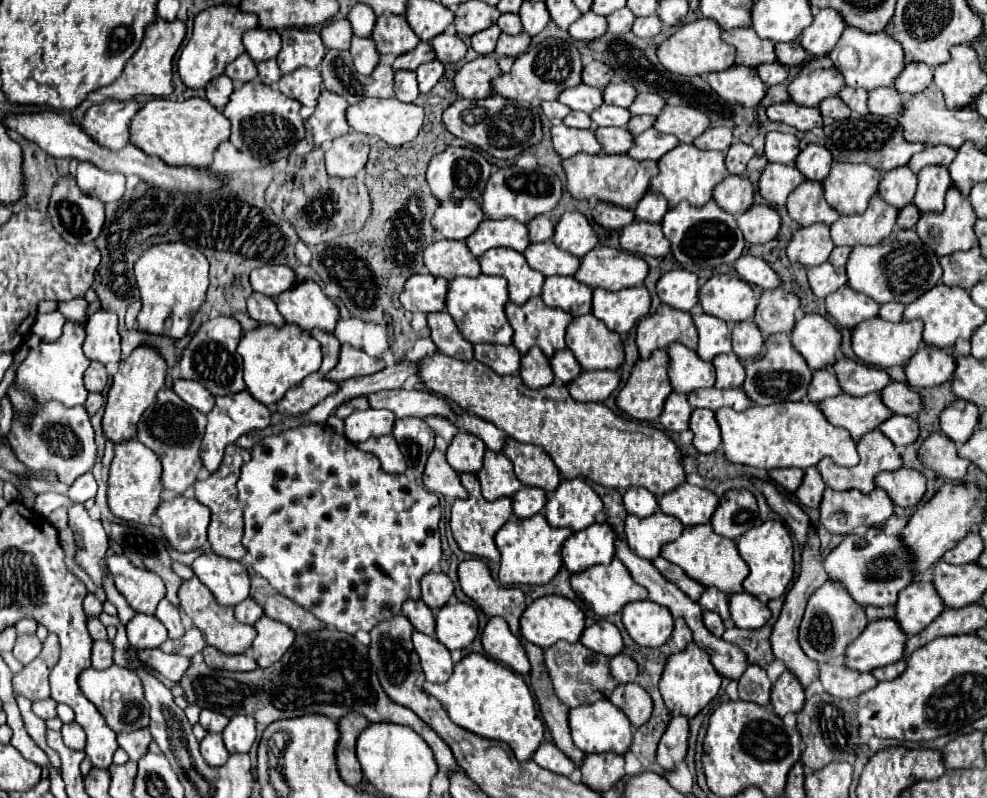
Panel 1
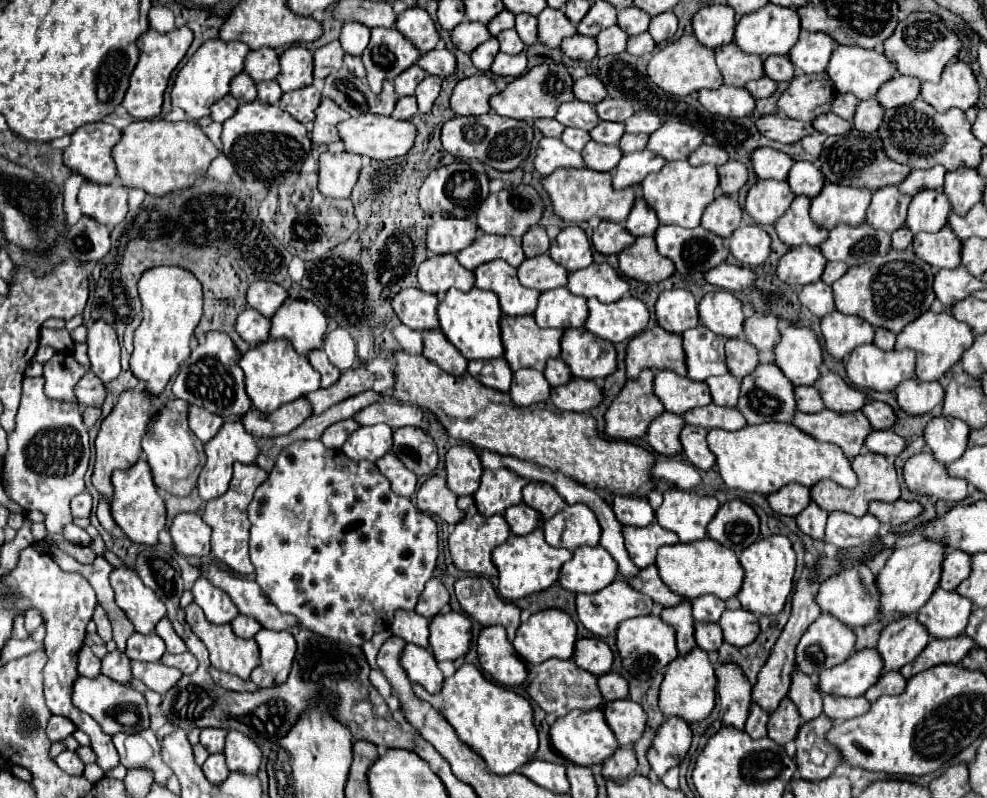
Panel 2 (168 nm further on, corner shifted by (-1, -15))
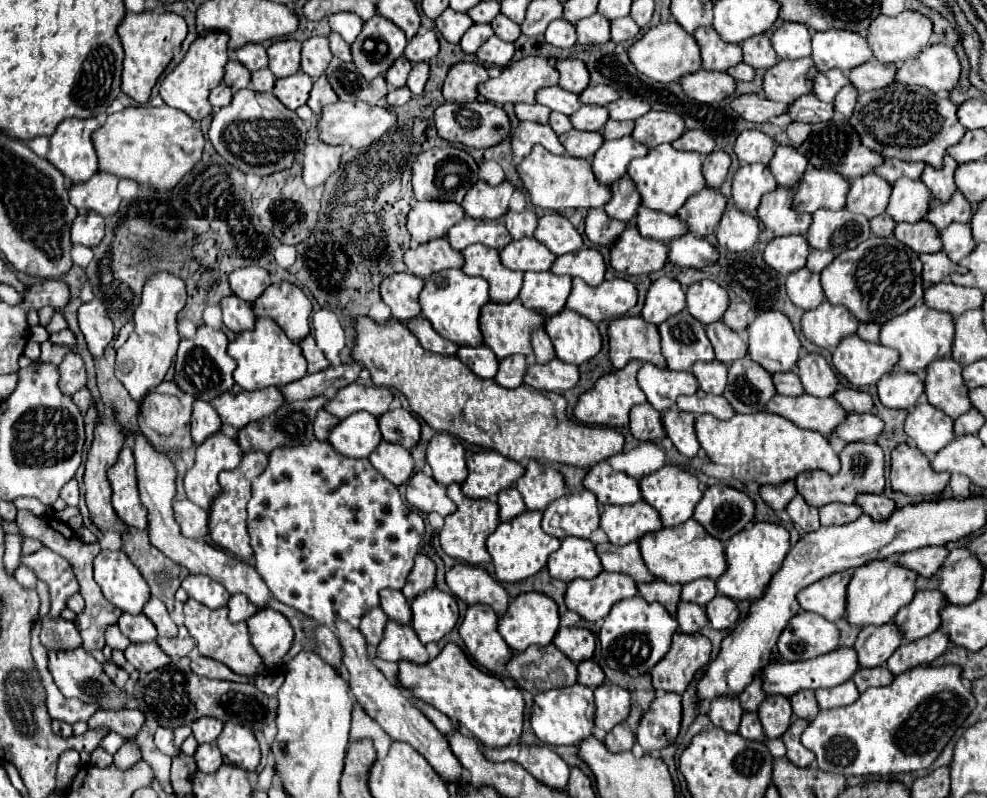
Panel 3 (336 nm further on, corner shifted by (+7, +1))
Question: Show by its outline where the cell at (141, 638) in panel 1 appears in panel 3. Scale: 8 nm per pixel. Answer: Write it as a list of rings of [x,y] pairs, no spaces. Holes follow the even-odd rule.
[[[123,614],[119,618],[119,628],[121,632],[133,642],[133,644],[141,644],[141,642],[151,642],[157,638],[157,628],[153,626],[153,622],[143,616],[143,614],[137,614],[137,616],[129,616],[129,614]]]

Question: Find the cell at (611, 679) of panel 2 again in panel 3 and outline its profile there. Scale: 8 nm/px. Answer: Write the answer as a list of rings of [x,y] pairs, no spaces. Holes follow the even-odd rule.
[[[585,660],[579,664],[579,684],[583,686],[589,686],[589,688],[597,688],[605,682],[605,672],[601,670],[601,666],[593,660]]]

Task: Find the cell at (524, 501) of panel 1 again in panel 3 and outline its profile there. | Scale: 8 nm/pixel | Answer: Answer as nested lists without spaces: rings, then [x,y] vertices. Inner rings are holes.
[[[507,488],[499,492],[499,518],[501,522],[509,522],[515,516],[525,512],[525,502],[523,496],[519,494],[517,488]]]

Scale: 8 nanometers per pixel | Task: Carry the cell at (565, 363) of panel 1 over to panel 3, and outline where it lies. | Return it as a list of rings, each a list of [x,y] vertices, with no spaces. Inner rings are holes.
[[[535,330],[533,332],[531,346],[533,346],[533,354],[535,354],[537,364],[545,364],[545,362],[555,358],[555,348],[553,348],[553,344],[551,344],[545,330]]]

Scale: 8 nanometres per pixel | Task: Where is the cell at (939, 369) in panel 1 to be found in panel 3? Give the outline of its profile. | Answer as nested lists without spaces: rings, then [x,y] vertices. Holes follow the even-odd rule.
[[[895,368],[893,372],[885,374],[883,380],[877,384],[879,400],[889,408],[905,408],[911,410],[919,396],[925,392],[923,378],[919,374],[901,372]]]

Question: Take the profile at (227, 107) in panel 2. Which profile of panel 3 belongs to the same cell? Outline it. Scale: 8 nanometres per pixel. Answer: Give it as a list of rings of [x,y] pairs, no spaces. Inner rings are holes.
[[[221,82],[217,88],[211,90],[209,102],[211,102],[213,110],[219,110],[219,108],[223,108],[223,106],[227,106],[227,104],[231,102],[231,96],[233,96],[233,92],[231,92],[231,90]]]

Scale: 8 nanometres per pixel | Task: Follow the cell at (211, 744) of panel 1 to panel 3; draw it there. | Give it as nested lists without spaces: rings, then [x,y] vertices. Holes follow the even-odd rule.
[[[215,742],[199,744],[199,748],[197,748],[197,752],[195,752],[193,758],[195,758],[197,768],[201,772],[207,772],[207,774],[215,772],[223,764],[223,756],[221,756],[221,752],[219,752],[219,748],[217,748]]]

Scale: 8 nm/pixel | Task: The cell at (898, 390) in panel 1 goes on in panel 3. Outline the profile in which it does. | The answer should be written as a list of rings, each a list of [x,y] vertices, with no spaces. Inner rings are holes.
[[[839,388],[833,398],[849,412],[849,414],[865,414],[873,410],[873,398],[869,392],[859,390],[859,388]]]

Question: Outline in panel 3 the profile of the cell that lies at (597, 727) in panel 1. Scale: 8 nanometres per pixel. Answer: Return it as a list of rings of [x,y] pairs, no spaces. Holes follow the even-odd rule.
[[[573,684],[569,688],[549,690],[545,694],[535,696],[531,728],[541,742],[551,746],[577,746],[579,742],[593,736],[593,726],[595,726],[595,700],[591,688]]]

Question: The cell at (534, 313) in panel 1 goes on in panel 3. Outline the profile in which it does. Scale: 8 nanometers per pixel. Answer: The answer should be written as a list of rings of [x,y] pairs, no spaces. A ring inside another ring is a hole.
[[[519,298],[513,302],[487,302],[481,308],[481,332],[483,332],[483,342],[495,352],[499,360],[511,356],[511,354],[525,354],[531,356],[531,332],[539,330],[545,326],[545,316],[539,312],[533,312],[521,304]]]

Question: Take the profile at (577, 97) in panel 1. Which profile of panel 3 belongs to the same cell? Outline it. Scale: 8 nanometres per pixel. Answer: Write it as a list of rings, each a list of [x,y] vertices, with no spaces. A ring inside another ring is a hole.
[[[561,86],[541,88],[541,92],[537,92],[537,102],[543,104],[543,106],[547,106],[547,108],[551,108],[551,110],[563,112],[567,116],[571,116],[573,112],[577,112],[583,106],[577,94],[567,92]]]

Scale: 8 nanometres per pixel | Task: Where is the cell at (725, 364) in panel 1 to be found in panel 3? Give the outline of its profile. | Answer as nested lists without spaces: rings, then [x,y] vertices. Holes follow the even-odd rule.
[[[719,360],[713,362],[697,362],[693,366],[693,374],[699,382],[699,388],[711,394],[723,394],[727,386],[727,366]]]

